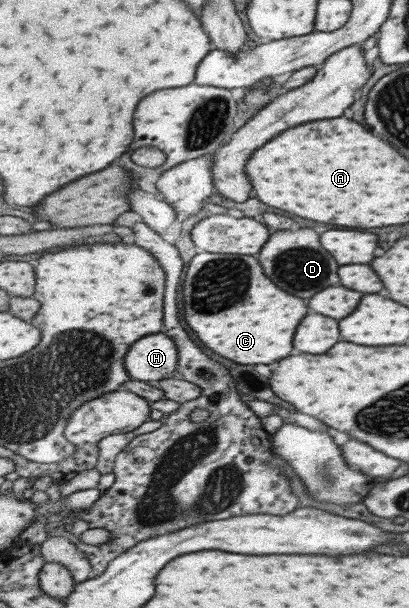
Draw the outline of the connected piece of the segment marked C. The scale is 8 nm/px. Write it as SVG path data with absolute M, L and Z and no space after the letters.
M202 251L193 257L183 282L185 320L211 350L239 364L273 364L291 356L293 338L301 320L309 314L309 302L279 288L261 266L257 256Z

